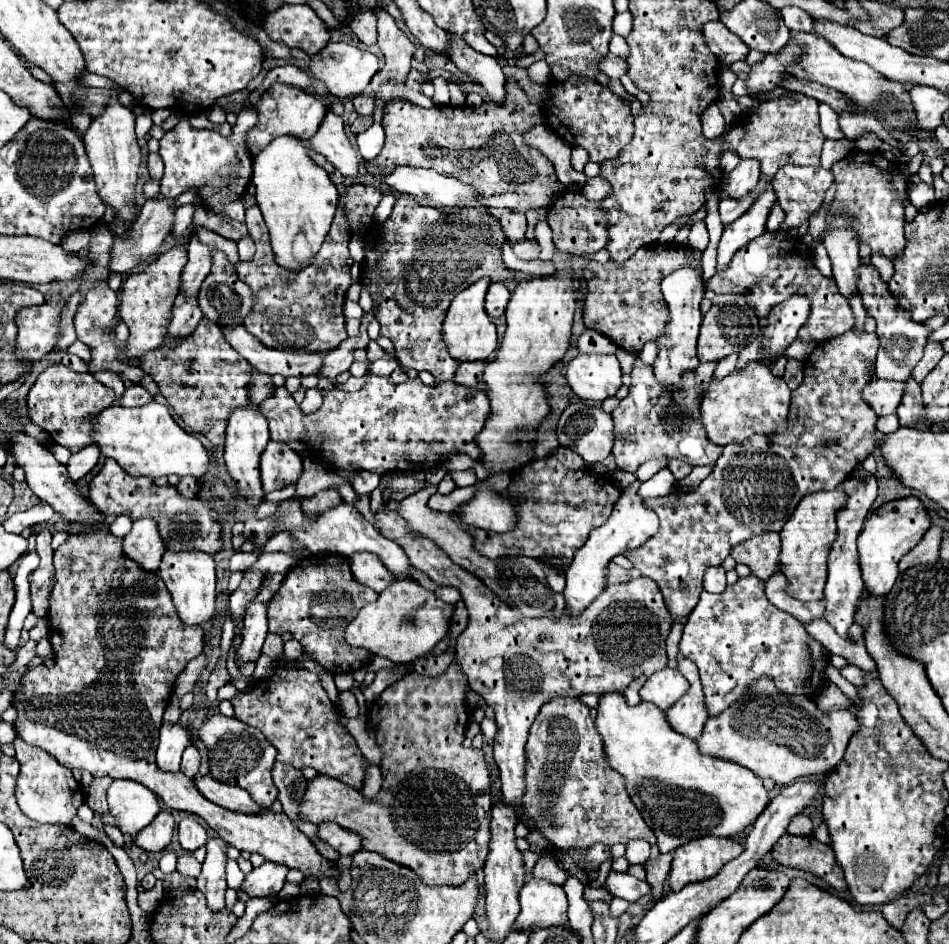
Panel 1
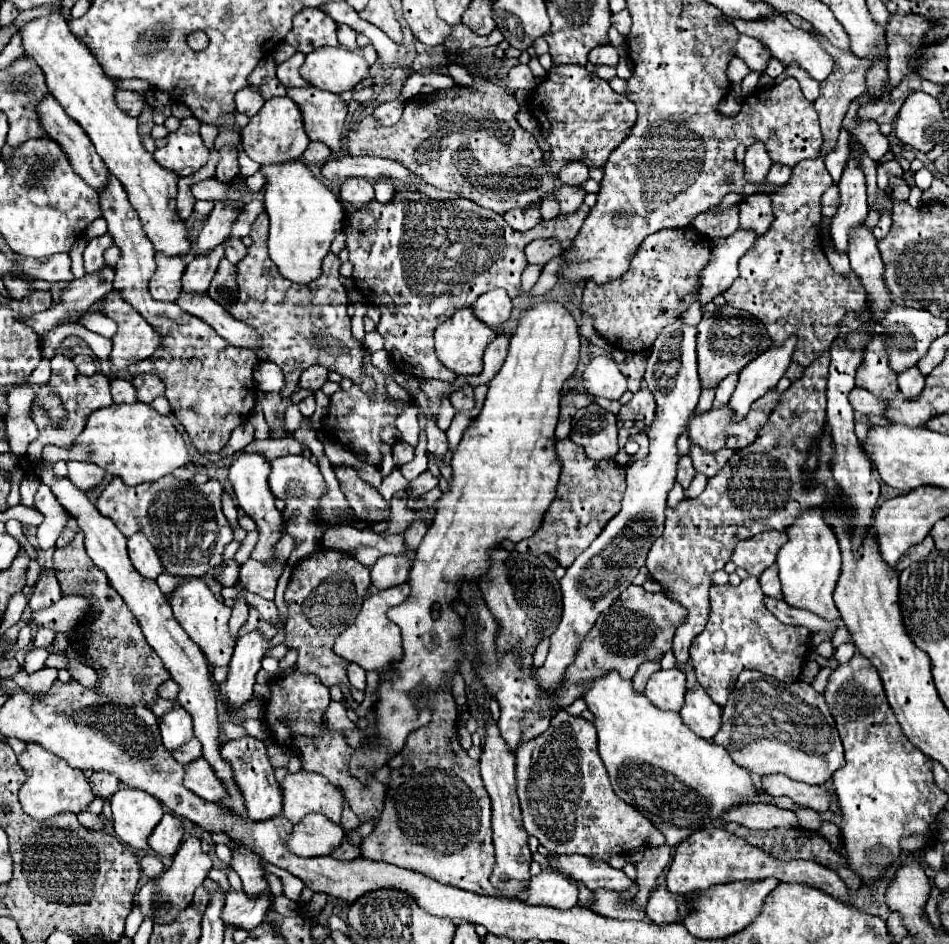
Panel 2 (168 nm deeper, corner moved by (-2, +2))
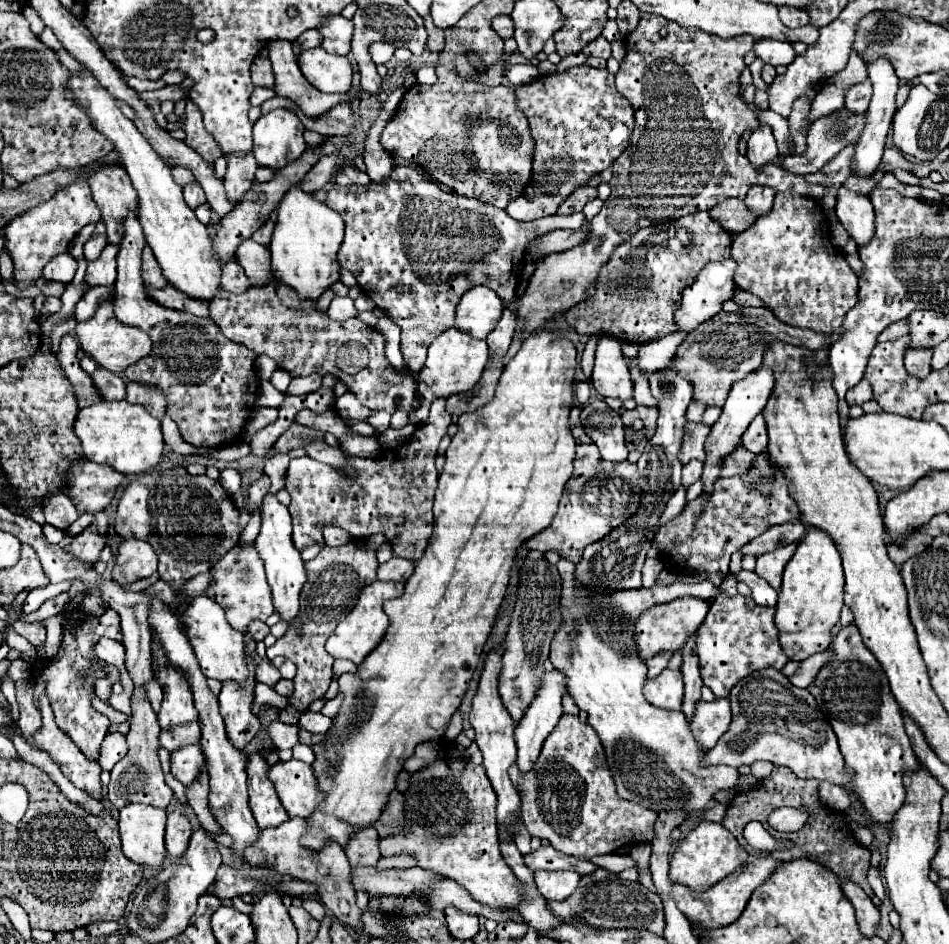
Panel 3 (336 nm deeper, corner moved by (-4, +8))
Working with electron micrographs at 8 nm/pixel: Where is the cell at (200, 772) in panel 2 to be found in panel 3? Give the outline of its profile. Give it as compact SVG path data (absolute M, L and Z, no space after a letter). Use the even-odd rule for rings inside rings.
M196 744L182 746L170 754L170 772L182 784L192 784L200 774L202 764L204 764L204 754Z

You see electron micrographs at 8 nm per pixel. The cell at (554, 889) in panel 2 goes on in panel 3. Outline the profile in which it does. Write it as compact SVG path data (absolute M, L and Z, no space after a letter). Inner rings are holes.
M536 872L534 882L546 900L566 900L578 886L578 872Z

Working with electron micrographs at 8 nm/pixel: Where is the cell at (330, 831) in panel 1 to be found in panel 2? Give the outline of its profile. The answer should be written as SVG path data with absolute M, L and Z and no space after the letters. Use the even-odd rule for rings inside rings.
M312 814L294 826L292 836L288 838L288 848L296 856L328 856L342 842L344 828L340 824L334 824L322 814Z

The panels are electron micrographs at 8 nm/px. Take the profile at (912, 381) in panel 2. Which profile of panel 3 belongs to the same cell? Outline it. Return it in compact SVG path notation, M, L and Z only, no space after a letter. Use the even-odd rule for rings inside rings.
M914 348L914 350L908 350L906 352L906 370L912 374L912 376L918 376L918 378L926 378L932 370L930 366L930 358L932 358L932 348Z

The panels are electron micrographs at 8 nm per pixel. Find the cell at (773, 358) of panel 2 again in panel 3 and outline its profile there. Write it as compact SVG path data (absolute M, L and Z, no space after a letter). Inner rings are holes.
M758 368L756 372L750 372L742 382L734 384L728 400L722 408L720 418L712 426L708 438L706 438L706 460L704 460L704 472L702 472L702 484L704 484L704 494L712 494L714 482L720 478L720 466L726 456L730 456L740 444L742 444L742 434L748 430L750 422L764 410L770 390L774 388L774 374L770 374L770 368Z

